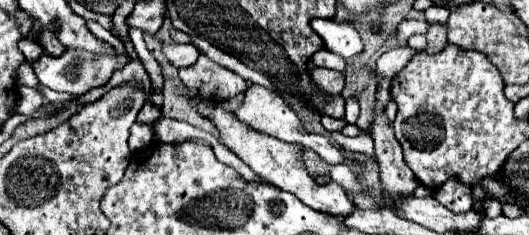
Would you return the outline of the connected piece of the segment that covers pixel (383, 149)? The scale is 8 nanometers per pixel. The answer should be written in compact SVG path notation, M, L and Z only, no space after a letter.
M377 79L373 119L369 125L369 135L375 141L375 155L379 163L379 177L383 191L399 191L399 195L413 195L415 183L411 169L403 163L403 151L393 135L393 127L385 117L385 107L391 101L389 81Z

